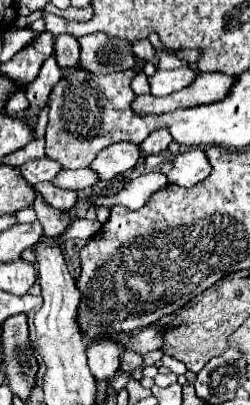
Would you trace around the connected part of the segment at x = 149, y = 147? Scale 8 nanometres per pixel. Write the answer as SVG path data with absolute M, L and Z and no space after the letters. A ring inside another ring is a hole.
M158 129L154 131L152 135L148 135L142 143L140 143L140 149L146 153L146 155L160 155L168 149L168 145L172 143L172 135L168 129Z

